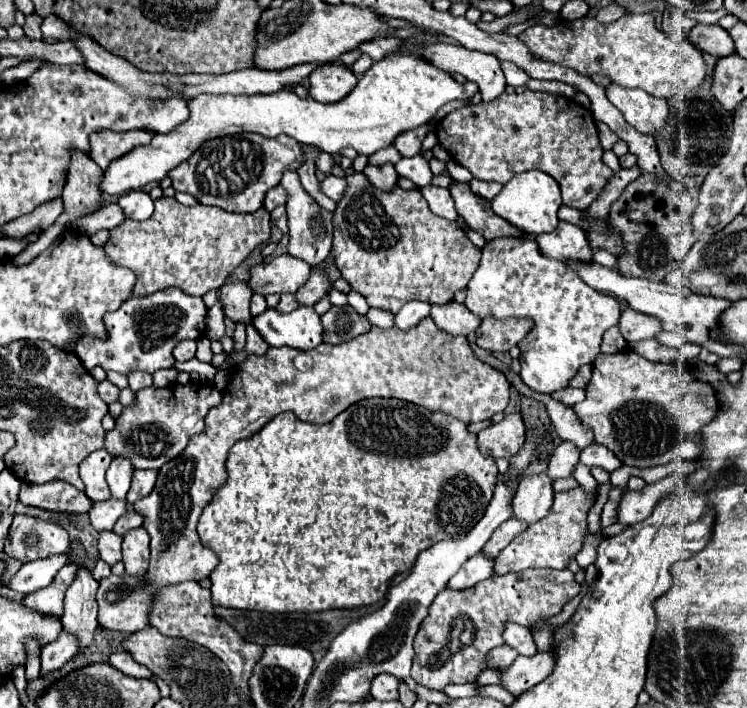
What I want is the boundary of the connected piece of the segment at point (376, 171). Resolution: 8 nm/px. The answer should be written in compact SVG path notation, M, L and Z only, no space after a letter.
M391 163L381 165L381 167L367 165L363 173L369 179L369 183L375 185L377 189L381 189L381 191L391 191L397 185L397 179L399 179L397 171L395 171L395 167Z

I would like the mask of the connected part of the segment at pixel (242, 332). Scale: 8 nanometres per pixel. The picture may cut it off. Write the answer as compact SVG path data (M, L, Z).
M237 323L232 338L233 341L235 341L233 351L241 351L246 343L246 325L243 323Z

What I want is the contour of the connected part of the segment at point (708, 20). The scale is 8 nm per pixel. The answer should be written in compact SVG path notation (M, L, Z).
M722 7L716 11L687 11L686 16L701 24L717 24L720 18L727 15L728 11Z

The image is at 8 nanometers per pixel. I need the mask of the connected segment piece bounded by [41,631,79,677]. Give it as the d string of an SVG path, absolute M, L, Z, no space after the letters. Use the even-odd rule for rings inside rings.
M61 631L57 641L45 645L41 649L41 677L61 669L75 655L75 647L79 647L79 643L75 641L73 635L65 631Z

